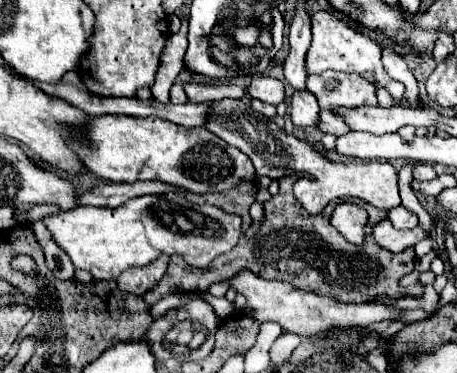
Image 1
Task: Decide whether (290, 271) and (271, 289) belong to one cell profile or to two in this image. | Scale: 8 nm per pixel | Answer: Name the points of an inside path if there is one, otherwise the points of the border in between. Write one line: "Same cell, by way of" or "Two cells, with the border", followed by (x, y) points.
Two cells, with the border (250, 272), (260, 276), (260, 278), (290, 282), (294, 288), (309, 292)

